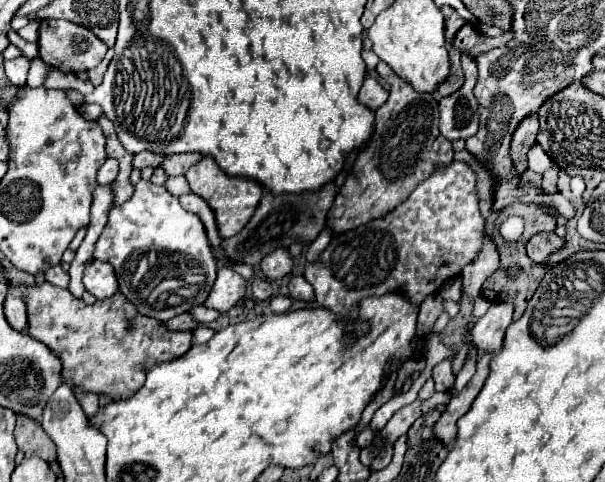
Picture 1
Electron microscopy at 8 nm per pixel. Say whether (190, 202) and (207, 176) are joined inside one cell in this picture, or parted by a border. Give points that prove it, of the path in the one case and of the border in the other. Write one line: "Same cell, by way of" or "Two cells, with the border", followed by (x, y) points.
Two cells, with the border (191, 192), (208, 203), (210, 209), (214, 212), (218, 233), (223, 240)

